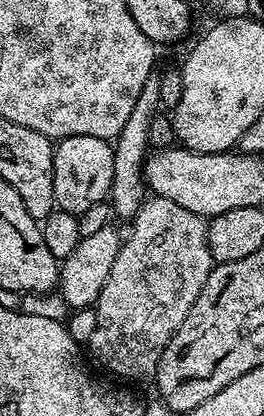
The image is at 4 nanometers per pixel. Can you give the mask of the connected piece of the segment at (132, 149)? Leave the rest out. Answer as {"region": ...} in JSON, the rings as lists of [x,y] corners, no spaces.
{"region":[[[154,75],[147,79],[139,99],[135,99],[135,107],[131,110],[131,116],[127,123],[123,123],[123,131],[112,142],[113,154],[115,155],[115,175],[111,179],[109,196],[107,198],[111,213],[114,218],[122,217],[125,223],[132,222],[139,207],[147,200],[147,186],[145,184],[145,162],[151,152],[149,143],[149,128],[151,119],[158,116],[162,108],[159,87],[161,86],[160,76]]]}

